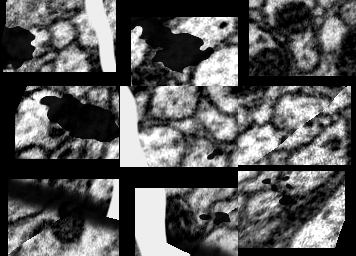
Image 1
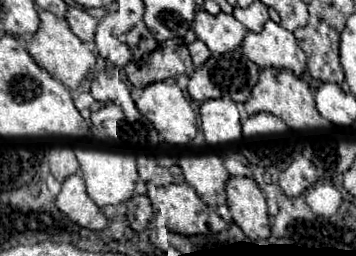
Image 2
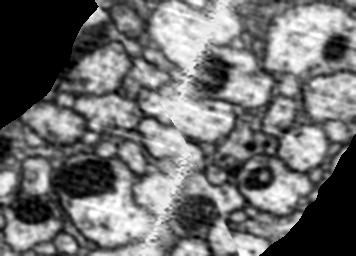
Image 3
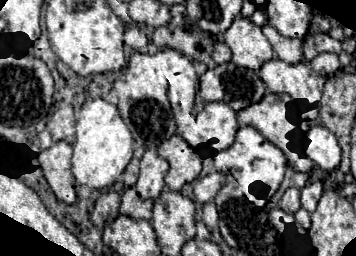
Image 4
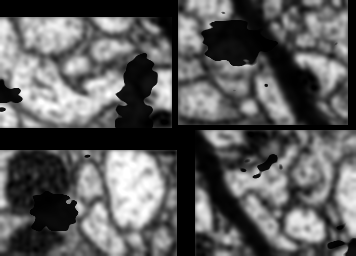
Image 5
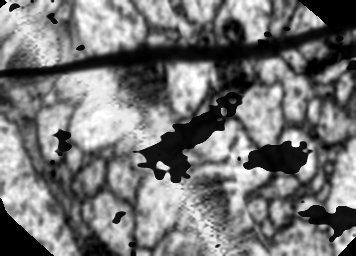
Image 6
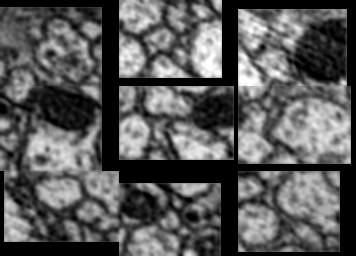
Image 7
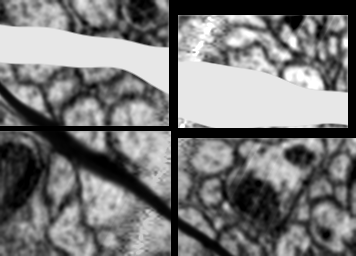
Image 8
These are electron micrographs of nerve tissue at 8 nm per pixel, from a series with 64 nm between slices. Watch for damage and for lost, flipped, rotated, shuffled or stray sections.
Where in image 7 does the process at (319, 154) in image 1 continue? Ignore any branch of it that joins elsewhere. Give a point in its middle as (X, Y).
(141, 11)

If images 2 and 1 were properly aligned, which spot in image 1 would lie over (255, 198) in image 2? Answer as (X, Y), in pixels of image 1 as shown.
(294, 102)

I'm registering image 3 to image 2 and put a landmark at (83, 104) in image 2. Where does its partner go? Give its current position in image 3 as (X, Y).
(285, 82)

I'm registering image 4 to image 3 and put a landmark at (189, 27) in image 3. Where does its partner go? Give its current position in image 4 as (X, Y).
(92, 150)

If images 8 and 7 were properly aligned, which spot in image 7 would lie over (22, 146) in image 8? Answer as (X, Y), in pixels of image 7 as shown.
(320, 77)

